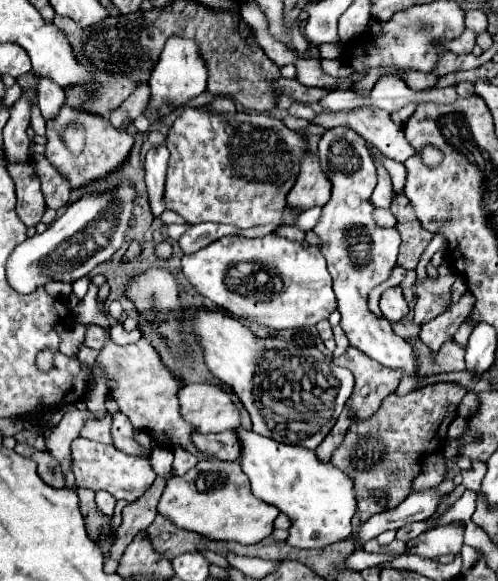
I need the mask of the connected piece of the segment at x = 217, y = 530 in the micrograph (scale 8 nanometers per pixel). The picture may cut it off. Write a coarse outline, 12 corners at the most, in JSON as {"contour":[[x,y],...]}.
{"contour":[[199,461],[157,511],[179,529],[251,545],[279,509],[237,461]]}

